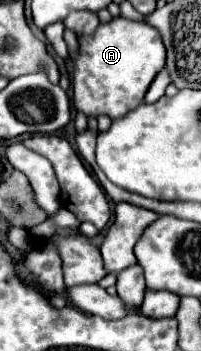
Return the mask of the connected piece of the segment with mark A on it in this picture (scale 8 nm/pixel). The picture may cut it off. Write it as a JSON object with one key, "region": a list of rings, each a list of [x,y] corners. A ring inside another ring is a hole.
{"region":[[[122,16],[112,18],[110,22],[104,22],[96,28],[94,34],[90,36],[78,36],[78,54],[72,60],[74,72],[72,72],[72,100],[76,112],[84,112],[86,116],[110,116],[120,118],[126,112],[138,108],[142,104],[142,96],[146,94],[148,86],[156,78],[156,74],[164,68],[164,44],[156,28],[148,26],[146,22],[134,22],[126,20]]]}

